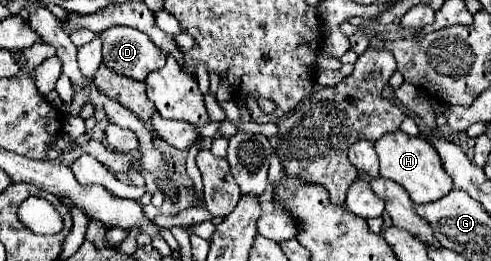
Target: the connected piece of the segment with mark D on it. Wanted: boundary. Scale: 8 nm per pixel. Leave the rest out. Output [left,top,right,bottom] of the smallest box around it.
[100,27,166,81]

